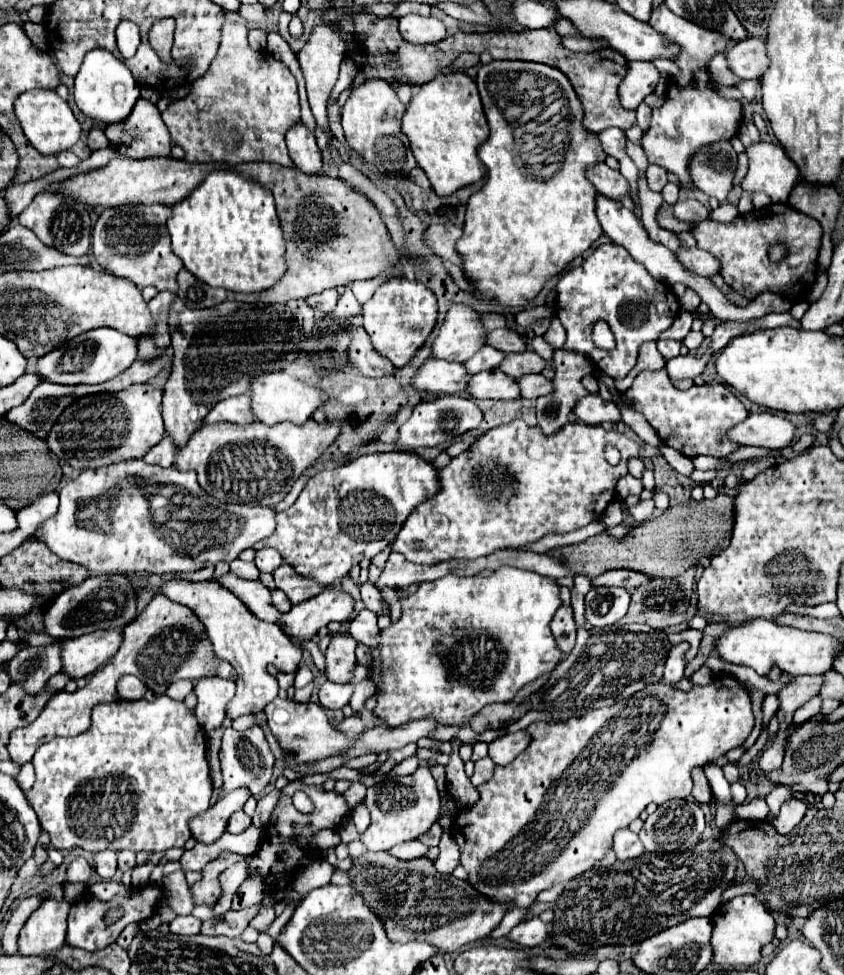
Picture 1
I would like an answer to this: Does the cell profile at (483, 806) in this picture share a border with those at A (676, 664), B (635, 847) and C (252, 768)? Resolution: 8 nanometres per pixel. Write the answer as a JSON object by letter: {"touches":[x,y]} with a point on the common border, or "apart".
{"A":{"touches":[667,684]},"B":{"touches":[614,835]},"C":"apart"}

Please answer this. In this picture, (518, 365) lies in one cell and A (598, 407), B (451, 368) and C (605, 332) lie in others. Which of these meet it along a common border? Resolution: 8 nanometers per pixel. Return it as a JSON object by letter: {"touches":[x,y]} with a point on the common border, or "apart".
{"A":"apart","B":"apart","C":"apart"}

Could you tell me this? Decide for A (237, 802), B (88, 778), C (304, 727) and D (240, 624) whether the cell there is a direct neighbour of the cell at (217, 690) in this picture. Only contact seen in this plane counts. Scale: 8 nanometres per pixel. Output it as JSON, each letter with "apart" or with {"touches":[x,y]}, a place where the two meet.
{"A":"apart","B":{"touches":[198,722]},"C":"apart","D":{"touches":[226,706]}}

